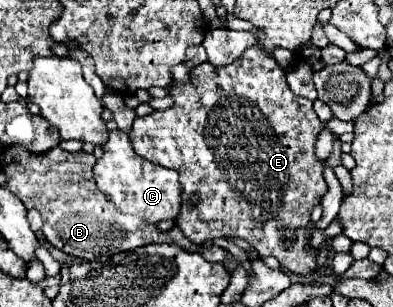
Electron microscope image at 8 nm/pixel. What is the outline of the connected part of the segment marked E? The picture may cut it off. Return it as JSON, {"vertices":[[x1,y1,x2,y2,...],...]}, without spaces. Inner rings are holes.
{"vertices":[[257,45,245,50,229,65,215,67,209,61,199,63,191,69,185,85,173,81,167,89,173,107,135,117,129,139,141,157,179,173,183,205,177,225,183,235,195,245,201,245,211,237,241,237,253,245,261,257,277,257,291,273,307,275,313,271,317,267,317,253,309,249,311,233,307,225,311,223,311,209,327,191,323,165,313,153,317,135,323,129,323,123,315,117,313,101,293,95,285,83,285,71],[191,197,197,197,199,201,191,205],[269,219,283,221,287,233,261,233,263,223]]}

